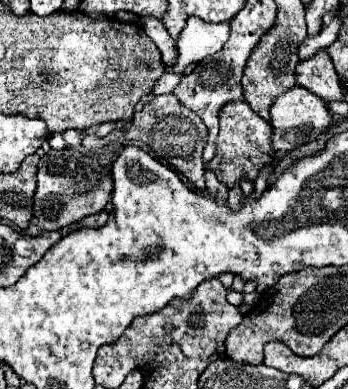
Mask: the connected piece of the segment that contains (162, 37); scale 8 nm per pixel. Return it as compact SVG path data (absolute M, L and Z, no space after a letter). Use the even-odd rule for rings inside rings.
M147 16L147 18L141 18L141 28L147 32L147 36L157 44L157 48L161 50L161 56L163 56L163 62L173 66L175 64L175 56L177 56L177 50L173 46L173 40L169 36L169 32L163 28L161 20L153 18L153 16Z

